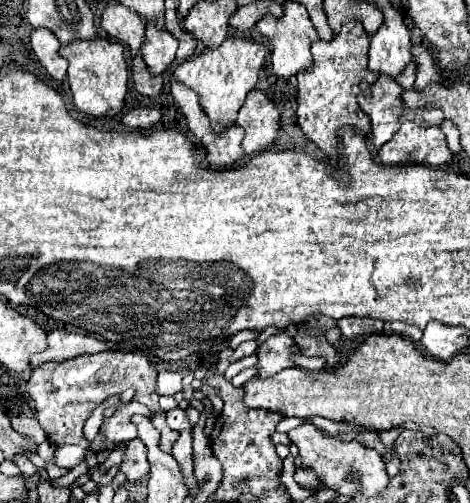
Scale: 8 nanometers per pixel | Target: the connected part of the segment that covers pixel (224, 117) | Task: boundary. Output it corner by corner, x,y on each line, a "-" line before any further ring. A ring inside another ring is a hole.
227,37
219,47
211,49
205,47
199,55
193,55
185,61
181,61
173,75
183,85
191,87
201,97
201,107
211,119
211,125
217,127
217,131
225,129
227,125
235,123
235,115
239,107
245,101
245,95
255,87
259,69
267,57
269,49
263,43
249,41
245,37

